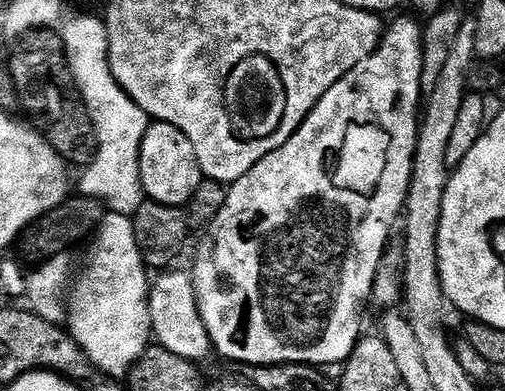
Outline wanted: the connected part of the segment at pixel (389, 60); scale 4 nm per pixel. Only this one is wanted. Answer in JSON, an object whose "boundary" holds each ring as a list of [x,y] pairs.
{"boundary":[[[399,19],[395,24],[388,26],[383,32],[383,37],[379,41],[377,48],[372,55],[365,57],[365,61],[361,61],[361,65],[357,65],[353,69],[349,69],[349,73],[345,73],[345,77],[341,77],[341,81],[337,81],[337,85],[333,85],[333,89],[329,89],[329,93],[325,93],[325,97],[321,97],[321,101],[315,105],[313,110],[305,117],[305,121],[293,133],[293,137],[289,137],[289,141],[285,141],[285,145],[274,148],[271,154],[266,155],[261,161],[257,161],[257,165],[253,165],[253,169],[249,169],[249,173],[245,173],[245,177],[241,177],[233,184],[230,184],[227,196],[225,197],[225,205],[221,205],[221,213],[217,213],[217,217],[211,226],[206,228],[203,244],[199,247],[199,252],[195,255],[195,271],[193,270],[193,282],[195,285],[195,300],[199,306],[201,313],[201,321],[205,325],[205,329],[211,338],[212,348],[216,352],[219,351],[227,359],[232,359],[235,363],[247,363],[248,368],[252,367],[281,367],[285,363],[298,363],[306,365],[312,369],[318,367],[327,367],[330,363],[346,364],[347,358],[353,353],[353,349],[360,341],[361,330],[359,326],[363,323],[363,310],[367,307],[367,299],[372,298],[375,290],[375,278],[377,277],[377,269],[383,260],[383,254],[386,253],[391,230],[396,230],[397,224],[400,222],[401,216],[405,211],[407,202],[407,190],[411,184],[411,166],[415,160],[415,142],[419,136],[419,124],[421,122],[421,96],[423,95],[421,87],[421,73],[423,61],[423,30],[421,23],[415,19]]]}

